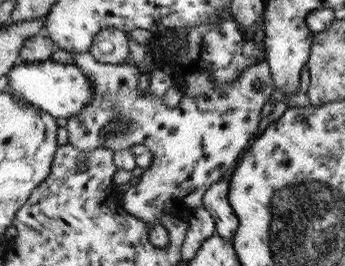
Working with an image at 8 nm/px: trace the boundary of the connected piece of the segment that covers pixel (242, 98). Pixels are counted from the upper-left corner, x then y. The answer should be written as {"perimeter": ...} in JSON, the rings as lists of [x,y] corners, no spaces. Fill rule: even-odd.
{"perimeter":[[[73,52],[73,65],[83,70],[83,73],[92,83],[92,100],[83,106],[82,112],[67,118],[65,129],[68,131],[68,143],[75,149],[94,151],[99,147],[120,151],[144,145],[151,150],[153,163],[141,177],[134,181],[129,190],[123,192],[123,205],[125,209],[143,221],[145,225],[151,225],[150,242],[159,249],[170,245],[170,237],[161,224],[163,215],[169,213],[169,207],[201,207],[203,193],[223,179],[223,175],[231,175],[235,169],[235,163],[243,149],[249,145],[249,139],[257,131],[257,123],[261,117],[261,111],[269,97],[273,95],[272,69],[267,60],[258,61],[258,64],[245,68],[237,79],[232,82],[213,88],[206,96],[192,96],[183,94],[178,107],[169,108],[161,99],[155,99],[151,92],[139,93],[139,71],[130,62],[123,64],[108,64],[95,59],[91,52]],[[255,81],[263,83],[263,90],[254,86]]]}

